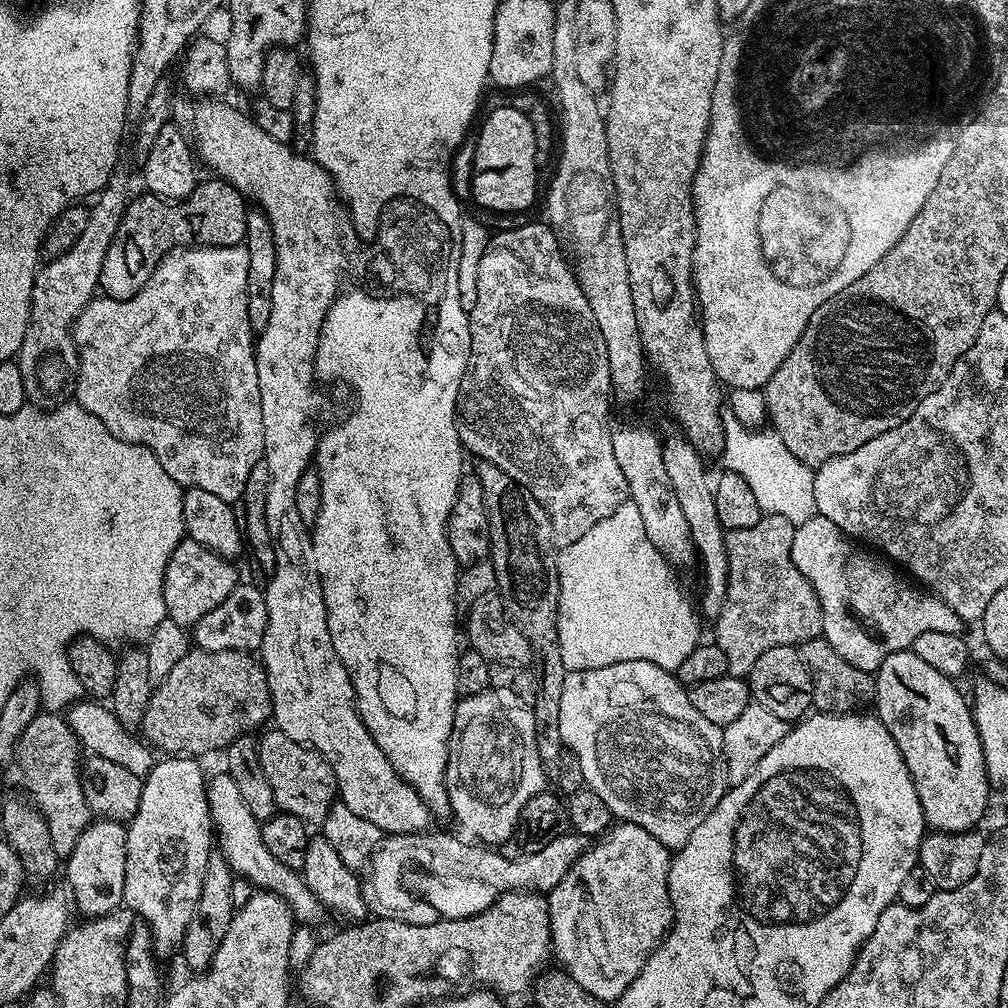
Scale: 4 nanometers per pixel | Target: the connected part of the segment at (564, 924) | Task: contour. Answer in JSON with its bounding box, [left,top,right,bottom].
[547,823,672,1002]

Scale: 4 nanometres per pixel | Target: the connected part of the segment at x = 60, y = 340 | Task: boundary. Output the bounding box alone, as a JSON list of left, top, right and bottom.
[18,166,129,410]

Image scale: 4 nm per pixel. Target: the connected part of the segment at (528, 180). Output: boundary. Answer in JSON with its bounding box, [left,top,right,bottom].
[472,106,536,212]

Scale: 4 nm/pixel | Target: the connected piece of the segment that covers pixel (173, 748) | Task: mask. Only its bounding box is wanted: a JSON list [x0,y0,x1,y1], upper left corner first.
[142,647,272,757]

